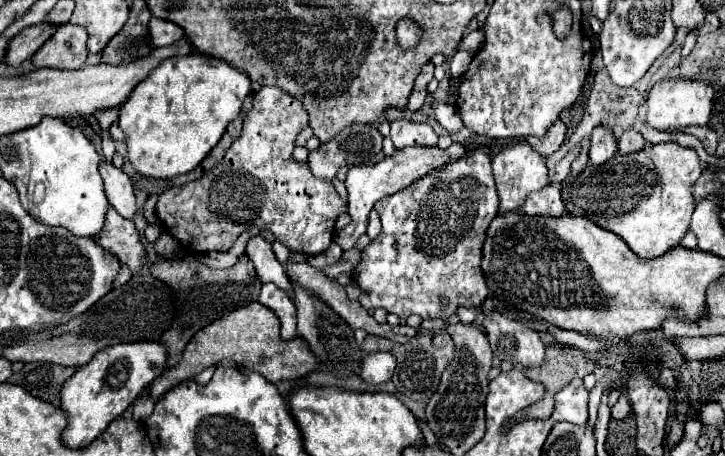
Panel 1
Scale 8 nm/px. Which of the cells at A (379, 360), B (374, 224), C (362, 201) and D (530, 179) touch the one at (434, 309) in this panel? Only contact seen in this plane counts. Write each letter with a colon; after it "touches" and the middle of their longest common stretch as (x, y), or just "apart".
A: apart
B: touches (381, 224)
C: touches (420, 177)
D: touches (494, 185)

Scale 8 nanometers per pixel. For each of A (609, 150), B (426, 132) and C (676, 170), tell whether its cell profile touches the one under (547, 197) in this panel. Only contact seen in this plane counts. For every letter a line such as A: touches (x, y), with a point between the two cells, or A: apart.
A: apart
B: apart
C: touches (563, 200)

